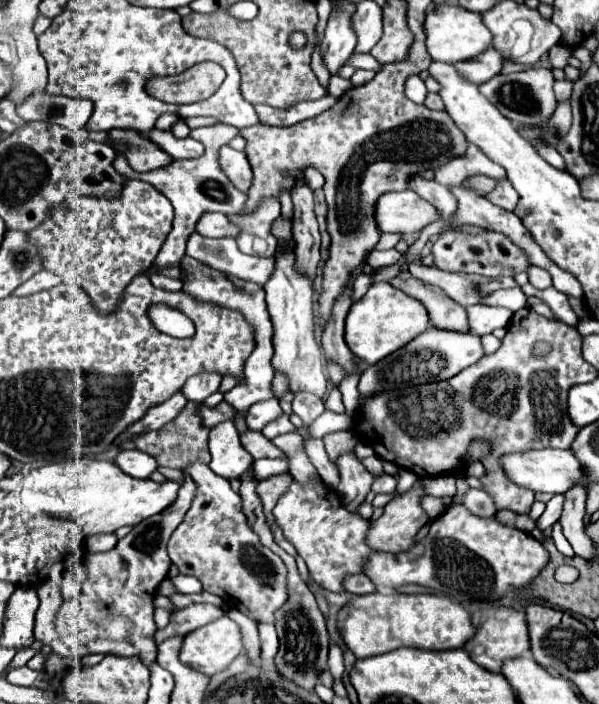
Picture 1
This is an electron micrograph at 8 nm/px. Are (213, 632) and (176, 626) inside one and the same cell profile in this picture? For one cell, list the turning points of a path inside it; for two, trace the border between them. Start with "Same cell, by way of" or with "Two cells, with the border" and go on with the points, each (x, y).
Two cells, with the border (184, 636), (208, 623), (213, 623), (225, 614)

